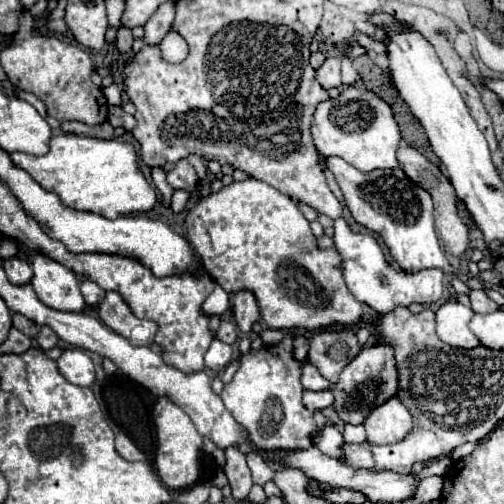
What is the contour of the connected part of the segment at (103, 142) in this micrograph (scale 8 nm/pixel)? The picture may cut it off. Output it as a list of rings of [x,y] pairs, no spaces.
[[[60,133],[50,137],[50,151],[34,157],[26,153],[10,153],[16,167],[24,169],[42,189],[60,197],[66,207],[98,213],[116,219],[128,213],[150,211],[156,203],[156,191],[138,169],[138,155],[132,145],[118,139],[94,139],[86,135]]]

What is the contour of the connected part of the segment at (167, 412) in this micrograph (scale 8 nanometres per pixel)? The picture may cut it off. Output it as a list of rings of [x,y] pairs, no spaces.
[[[166,397],[158,399],[158,403],[154,405],[154,411],[152,411],[152,417],[156,417],[156,421],[154,421],[156,435],[158,435],[158,451],[156,451],[158,465],[156,465],[156,469],[158,469],[160,479],[172,491],[192,487],[198,481],[198,453],[202,449],[202,435],[192,425],[192,419],[188,419],[188,415],[178,405],[168,401]]]

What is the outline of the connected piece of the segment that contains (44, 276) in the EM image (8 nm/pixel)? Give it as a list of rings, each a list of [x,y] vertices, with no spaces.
[[[36,253],[30,265],[34,269],[30,285],[44,305],[60,311],[84,309],[84,299],[80,295],[80,285],[74,271],[42,253]]]

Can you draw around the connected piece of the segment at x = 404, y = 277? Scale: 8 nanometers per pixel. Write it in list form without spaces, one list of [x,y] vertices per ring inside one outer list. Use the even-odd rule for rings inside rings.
[[[338,217],[334,221],[334,249],[340,253],[342,257],[342,275],[344,281],[350,289],[350,293],[356,297],[356,301],[366,303],[368,307],[372,307],[376,313],[386,315],[390,311],[394,311],[398,305],[400,307],[408,307],[412,303],[422,303],[422,305],[430,305],[436,303],[442,297],[444,291],[444,273],[440,269],[422,269],[418,273],[404,273],[404,271],[396,271],[384,257],[382,247],[378,245],[378,241],[374,239],[374,235],[370,233],[354,233],[344,217]]]

